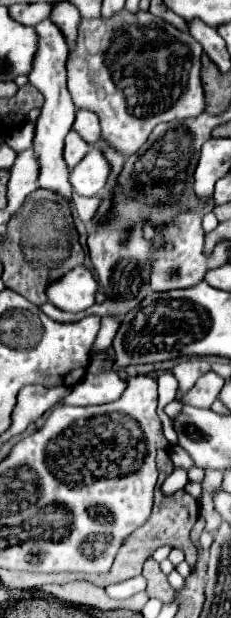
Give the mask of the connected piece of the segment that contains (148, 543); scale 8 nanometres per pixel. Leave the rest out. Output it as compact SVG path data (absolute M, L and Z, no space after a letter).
M159 449L157 451L157 469L159 469L159 481L155 487L155 505L153 505L153 513L147 519L147 523L143 527L139 527L137 531L133 531L133 535L127 537L127 541L121 545L111 571L105 575L105 583L119 583L131 577L141 575L141 567L143 563L153 555L153 551L161 545L171 545L171 547L179 547L185 551L187 563L191 567L195 567L197 563L197 547L191 543L189 539L189 531L195 525L197 517L199 517L199 503L197 499L193 499L189 493L173 493L173 495L163 495L161 493L161 483L165 481L165 477L173 471L173 463L171 457L167 453L167 449Z

